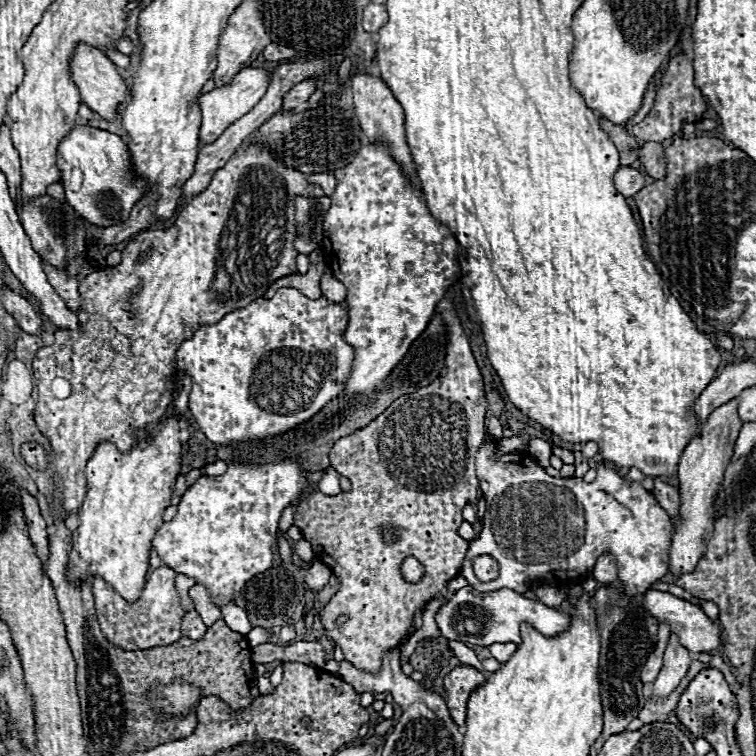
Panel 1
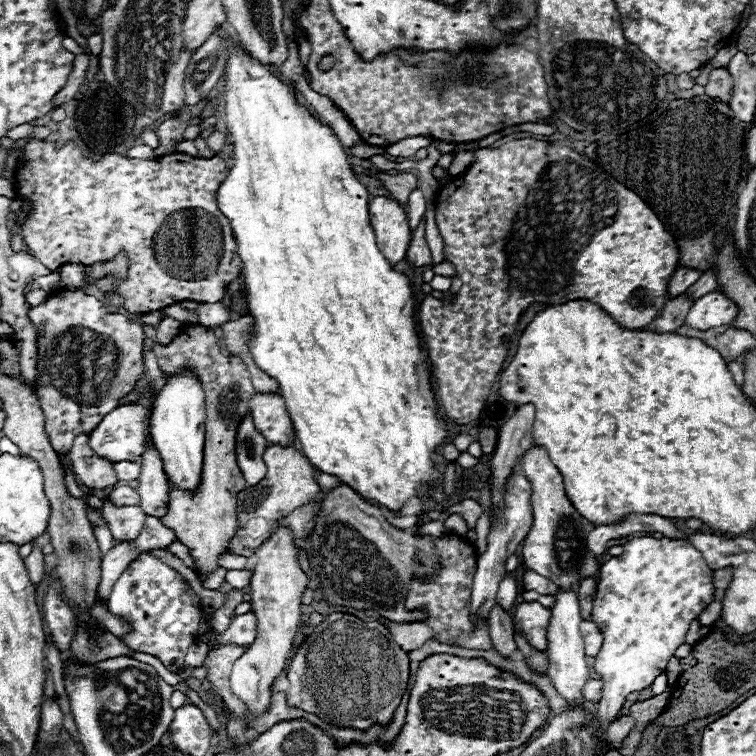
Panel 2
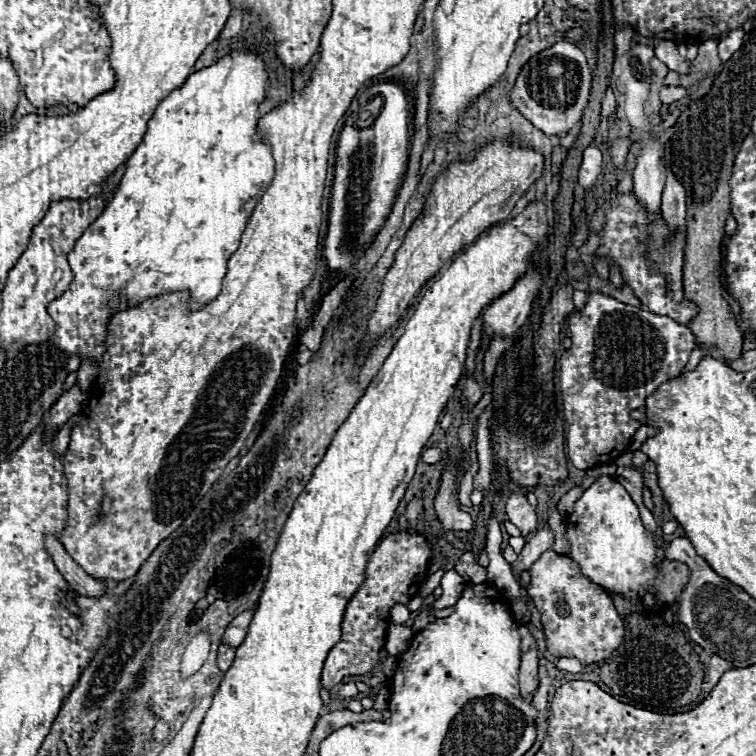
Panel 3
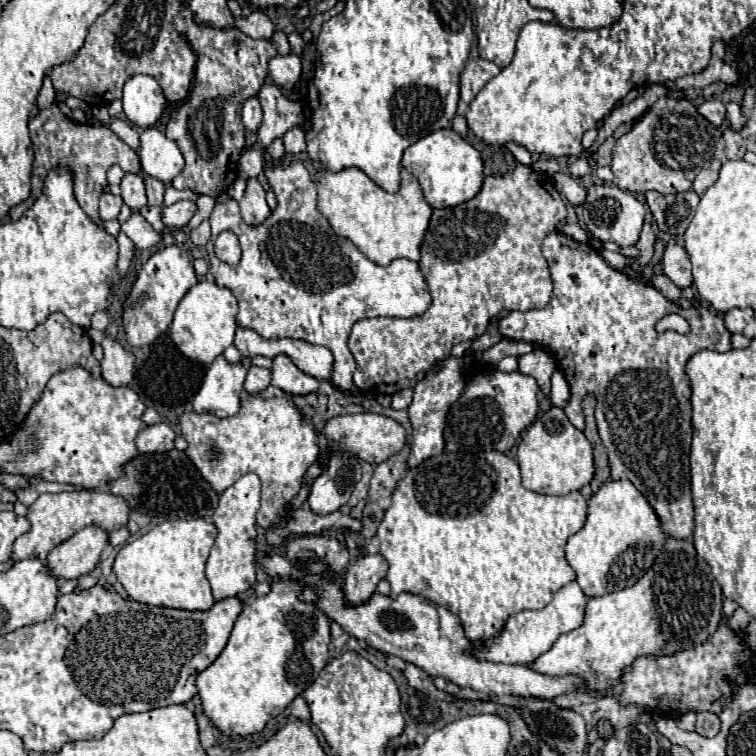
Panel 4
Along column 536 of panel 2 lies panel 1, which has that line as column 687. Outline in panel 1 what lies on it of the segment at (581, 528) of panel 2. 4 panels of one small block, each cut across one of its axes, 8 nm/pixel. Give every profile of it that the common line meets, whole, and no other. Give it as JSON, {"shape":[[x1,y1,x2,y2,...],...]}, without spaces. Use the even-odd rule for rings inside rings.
{"shape":[[738,398,722,404,716,408,708,420,702,424,702,436,694,438,678,464,678,488,680,488,680,506,678,514,672,520,674,534,668,550,668,564,670,574,674,578,680,578,682,574,694,572,698,566,698,560,706,552,706,542,710,542,710,536,714,532,714,500,720,490,720,484,724,480,724,470,730,464,734,440,742,428,742,420,738,418]]}

